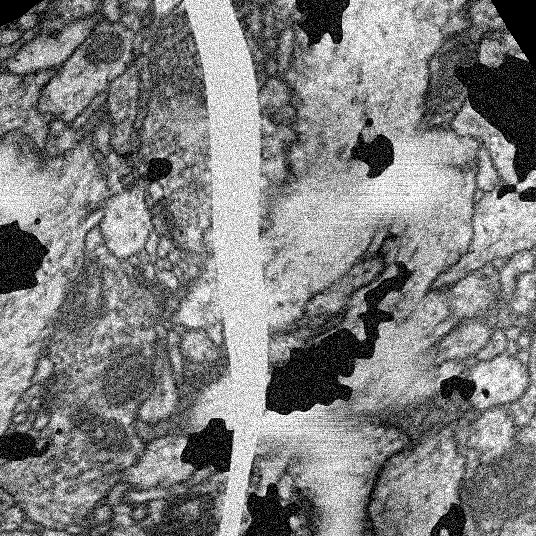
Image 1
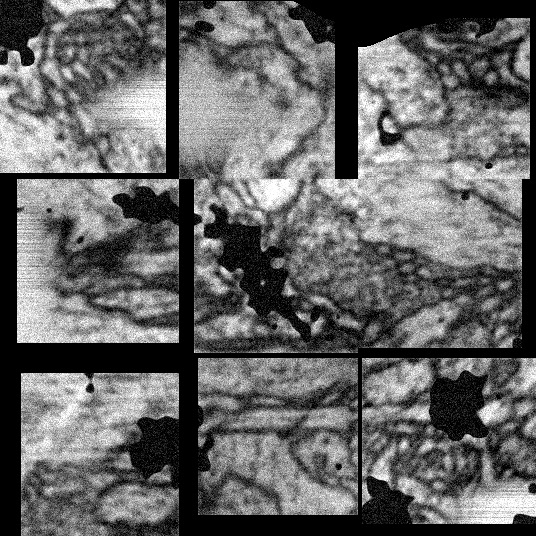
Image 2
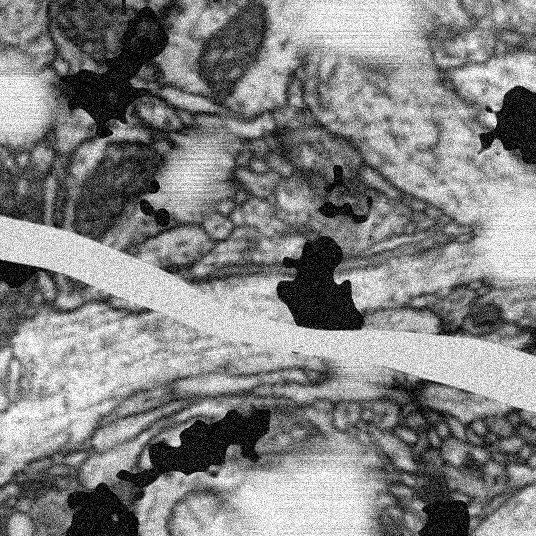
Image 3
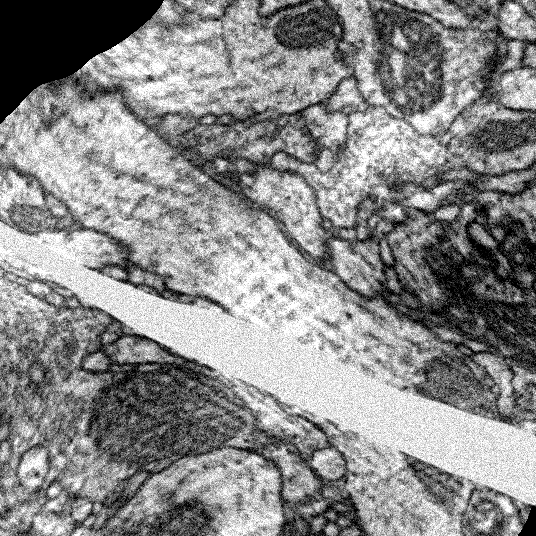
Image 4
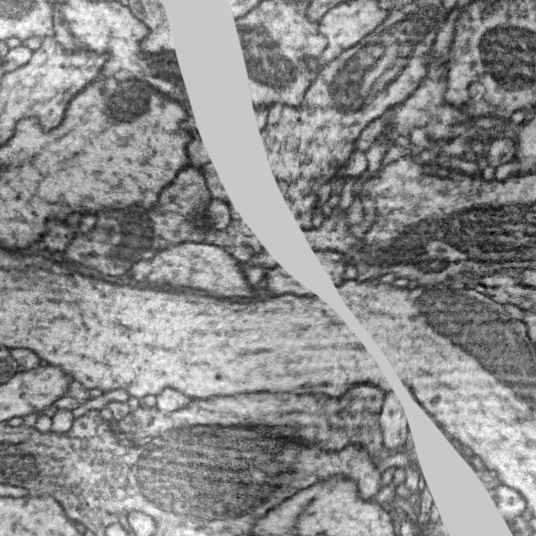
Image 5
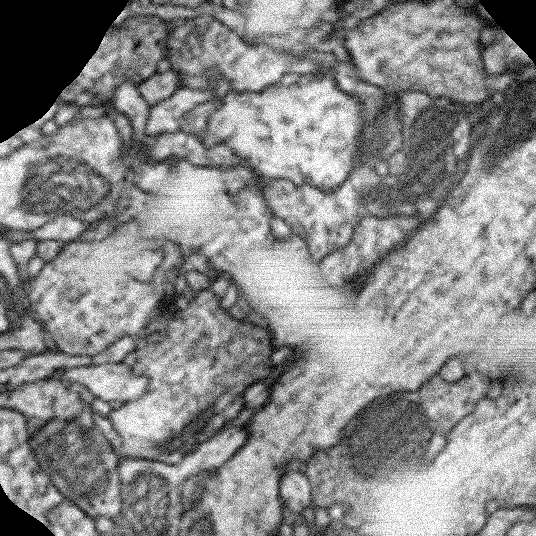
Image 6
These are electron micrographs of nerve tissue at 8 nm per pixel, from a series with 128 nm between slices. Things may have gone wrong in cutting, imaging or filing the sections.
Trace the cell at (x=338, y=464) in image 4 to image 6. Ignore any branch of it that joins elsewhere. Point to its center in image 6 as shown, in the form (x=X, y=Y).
(x=296, y=492)

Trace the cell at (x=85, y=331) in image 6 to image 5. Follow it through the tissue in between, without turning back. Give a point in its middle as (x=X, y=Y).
(x=426, y=108)

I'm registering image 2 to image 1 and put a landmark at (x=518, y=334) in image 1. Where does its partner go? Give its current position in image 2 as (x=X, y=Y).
(x=67, y=480)

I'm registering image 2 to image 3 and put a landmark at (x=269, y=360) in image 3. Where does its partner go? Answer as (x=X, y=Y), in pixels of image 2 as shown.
(x=315, y=387)

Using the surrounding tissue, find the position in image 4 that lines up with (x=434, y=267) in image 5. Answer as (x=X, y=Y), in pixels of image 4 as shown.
(x=467, y=343)

